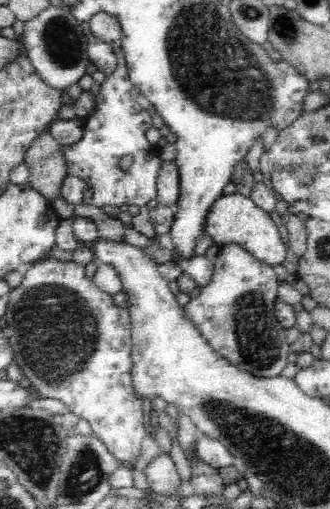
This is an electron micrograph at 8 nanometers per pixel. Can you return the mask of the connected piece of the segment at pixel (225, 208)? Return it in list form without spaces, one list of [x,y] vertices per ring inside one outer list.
[[[236,191],[231,195],[218,197],[218,200],[212,204],[211,211],[208,212],[204,232],[211,236],[212,244],[216,243],[220,247],[235,242],[266,264],[276,266],[286,260],[288,246],[282,240],[278,226],[270,217],[270,213],[258,207],[250,195],[245,196]]]

